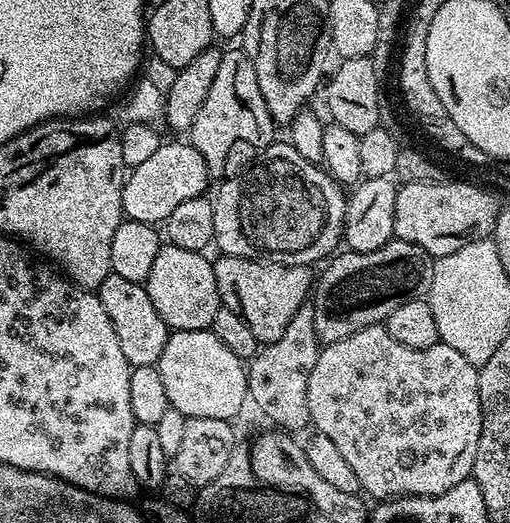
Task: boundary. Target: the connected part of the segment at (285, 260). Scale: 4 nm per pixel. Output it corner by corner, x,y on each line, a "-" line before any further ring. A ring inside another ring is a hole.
272,143
256,157
259,158
257,158
240,177
229,178
228,181
220,187
219,194
213,197
214,248
219,248
218,252
224,257
248,257
254,261
274,261
277,265
306,265
311,267
314,266
314,261
320,260
319,262
322,262
324,259
330,258
332,254
340,248
338,245
341,245
343,241
343,224
345,223
345,211
347,210
348,198
344,186
337,184
322,165
314,165
313,163
309,163
309,159
297,155
297,151
289,143
283,143
283,145

